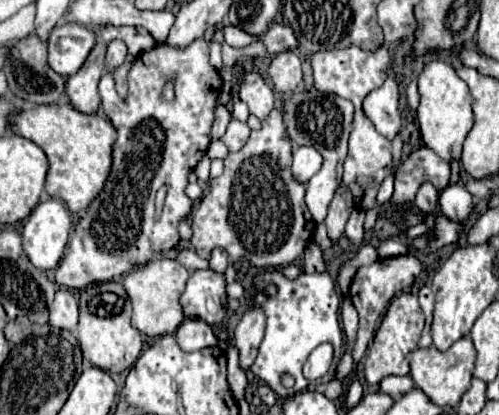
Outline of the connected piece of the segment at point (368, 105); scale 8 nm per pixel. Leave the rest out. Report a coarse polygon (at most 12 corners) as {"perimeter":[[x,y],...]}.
{"perimeter":[[387,79],[363,101],[363,111],[381,135],[401,129],[399,91]]}

